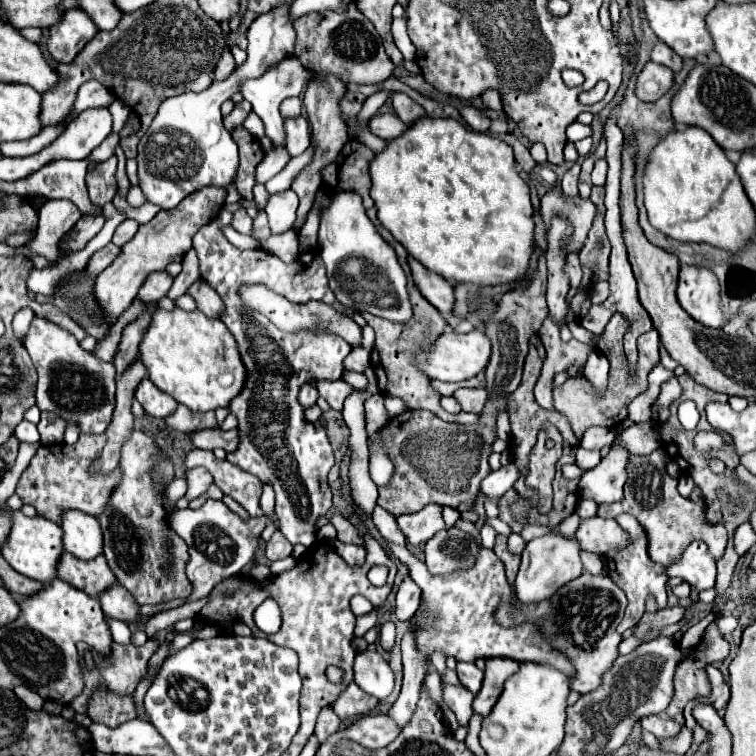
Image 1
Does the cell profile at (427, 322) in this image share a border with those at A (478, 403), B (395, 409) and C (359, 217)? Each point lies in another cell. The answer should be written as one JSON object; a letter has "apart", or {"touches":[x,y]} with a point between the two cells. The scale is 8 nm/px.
{"A":{"touches":[471,412]},"B":{"touches":[400,397]},"C":{"touches":[392,320]}}

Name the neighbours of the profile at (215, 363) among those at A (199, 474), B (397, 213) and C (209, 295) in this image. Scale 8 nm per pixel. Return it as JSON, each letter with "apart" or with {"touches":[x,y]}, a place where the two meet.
{"A":"apart","B":"apart","C":{"touches":[206,314]}}

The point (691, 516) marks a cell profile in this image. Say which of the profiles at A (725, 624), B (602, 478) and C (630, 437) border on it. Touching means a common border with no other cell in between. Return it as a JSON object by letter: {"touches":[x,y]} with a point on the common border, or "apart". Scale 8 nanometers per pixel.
{"A":"apart","B":{"touches":[623,485]},"C":{"touches":[645,454]}}

